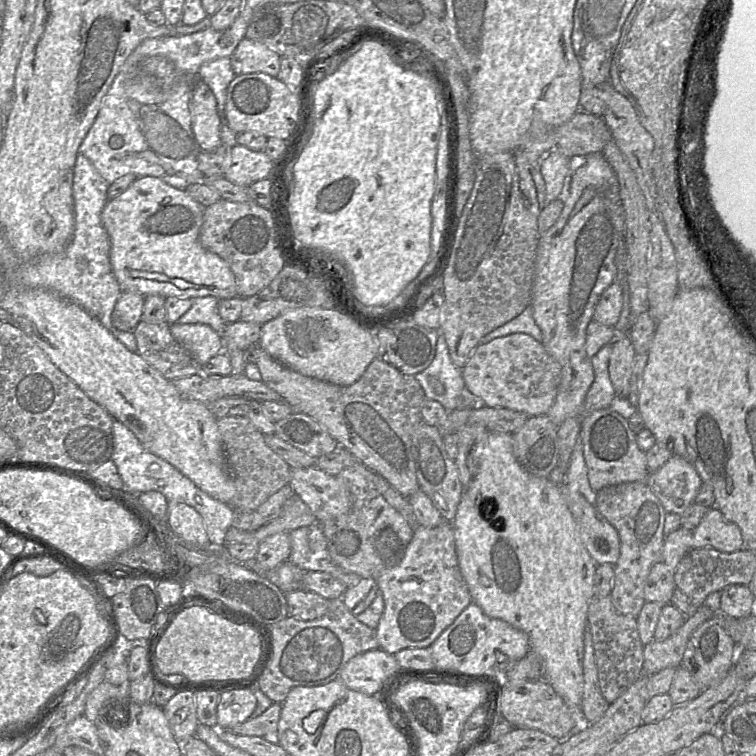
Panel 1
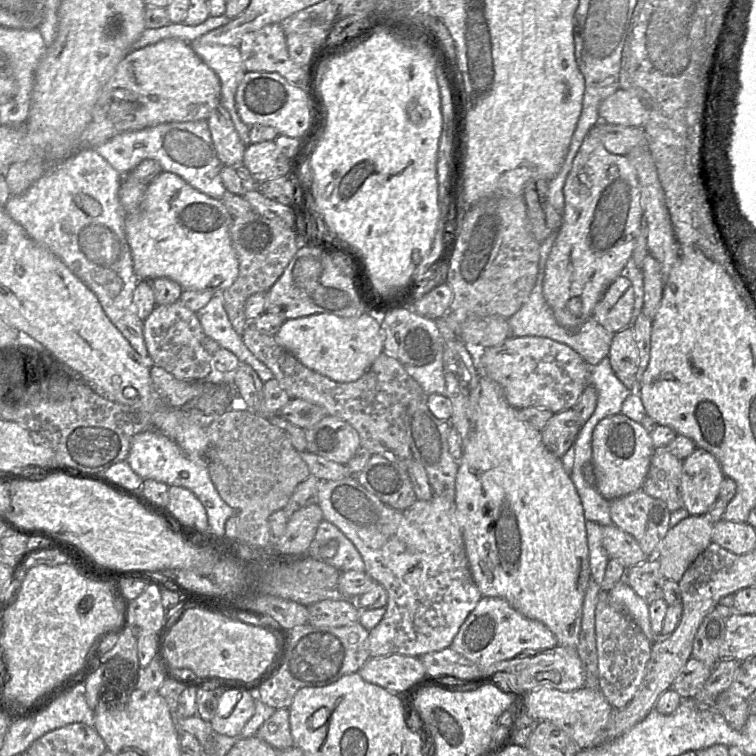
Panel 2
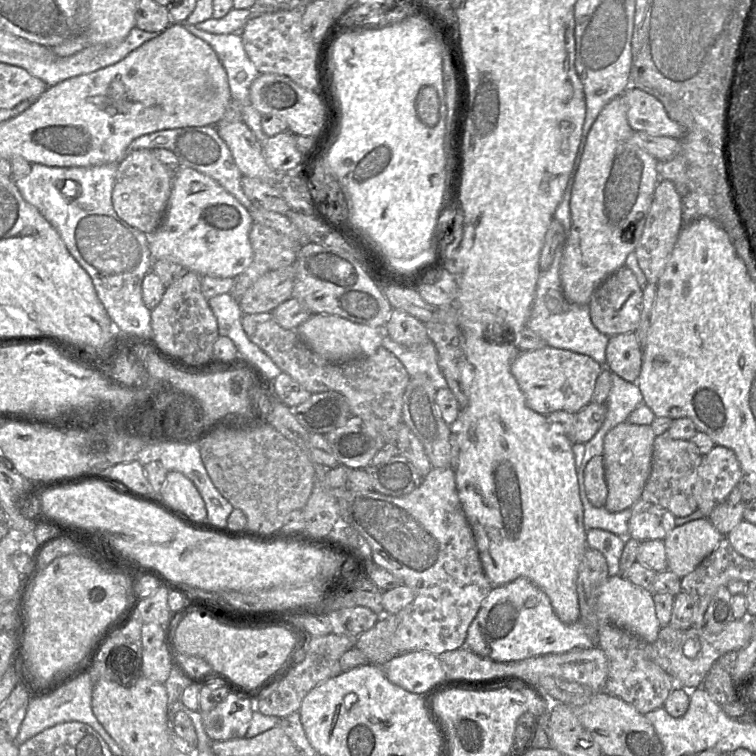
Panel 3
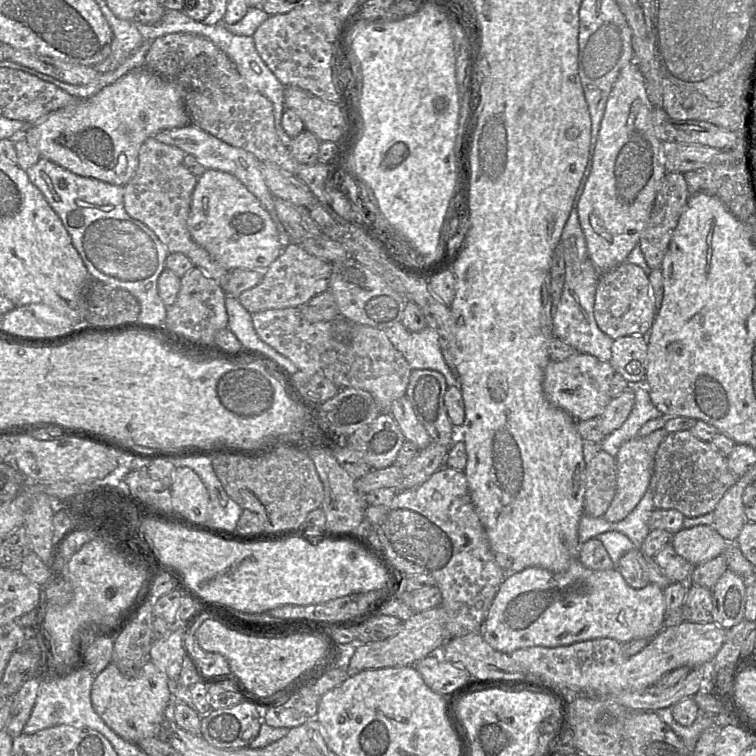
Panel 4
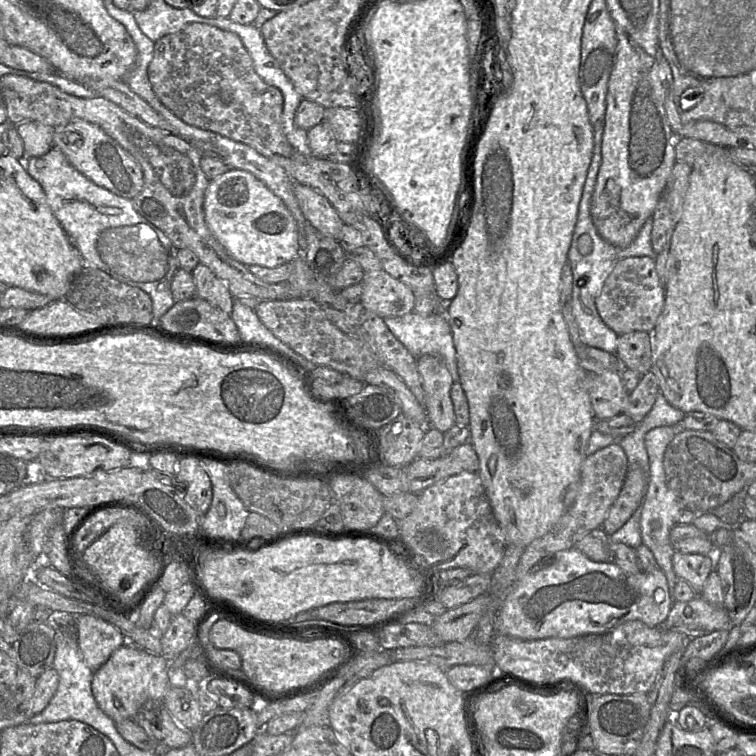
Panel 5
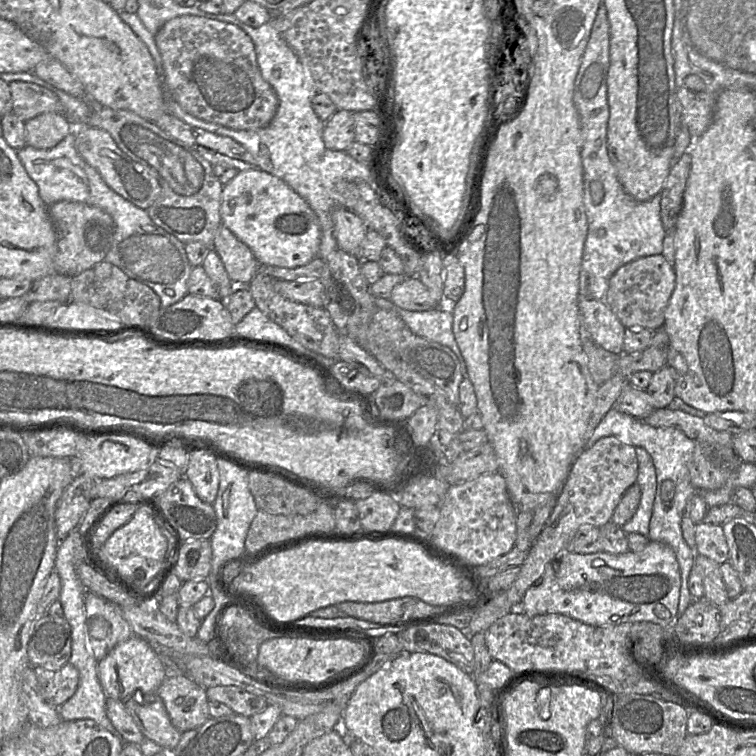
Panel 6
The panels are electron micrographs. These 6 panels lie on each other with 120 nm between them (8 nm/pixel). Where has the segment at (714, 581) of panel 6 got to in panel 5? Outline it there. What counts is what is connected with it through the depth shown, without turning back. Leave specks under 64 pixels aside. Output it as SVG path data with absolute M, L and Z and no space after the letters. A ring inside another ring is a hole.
M675 551L672 568L676 577L687 581L698 595L701 594L704 583L715 568L715 558L710 555L684 554Z

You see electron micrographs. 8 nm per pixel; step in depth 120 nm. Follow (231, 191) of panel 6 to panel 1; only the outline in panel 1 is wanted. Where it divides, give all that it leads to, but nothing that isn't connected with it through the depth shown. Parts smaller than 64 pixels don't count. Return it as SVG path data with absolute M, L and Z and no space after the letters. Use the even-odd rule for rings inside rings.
M153 176L138 177L125 192L107 201L101 212L101 221L110 239L110 262L122 293L134 292L145 297L213 296L219 300L238 296L235 276L229 265L218 255L205 249L200 242L205 208L184 190Z

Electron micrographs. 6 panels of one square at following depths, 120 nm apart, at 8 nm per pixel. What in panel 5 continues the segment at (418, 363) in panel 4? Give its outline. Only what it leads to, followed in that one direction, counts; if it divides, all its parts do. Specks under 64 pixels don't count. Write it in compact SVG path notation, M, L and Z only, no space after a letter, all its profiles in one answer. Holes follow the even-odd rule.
M410 312L400 317L386 317L384 322L415 358L425 354L441 357L453 382L459 382L457 353L446 316Z

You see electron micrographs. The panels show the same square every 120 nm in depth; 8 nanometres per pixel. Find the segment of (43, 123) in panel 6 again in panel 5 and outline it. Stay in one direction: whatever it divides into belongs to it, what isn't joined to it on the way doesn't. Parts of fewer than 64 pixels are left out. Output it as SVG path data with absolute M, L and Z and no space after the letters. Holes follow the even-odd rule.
M24 122L16 126L24 145L24 161L38 158L53 147L55 128L39 122Z

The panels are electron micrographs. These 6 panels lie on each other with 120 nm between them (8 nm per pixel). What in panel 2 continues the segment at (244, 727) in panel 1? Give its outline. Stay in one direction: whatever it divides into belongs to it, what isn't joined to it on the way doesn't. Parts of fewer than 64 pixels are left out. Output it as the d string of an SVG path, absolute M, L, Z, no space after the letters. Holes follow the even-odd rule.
M289 708L276 709L275 713L258 729L255 736L264 740L276 750L295 747L290 730Z

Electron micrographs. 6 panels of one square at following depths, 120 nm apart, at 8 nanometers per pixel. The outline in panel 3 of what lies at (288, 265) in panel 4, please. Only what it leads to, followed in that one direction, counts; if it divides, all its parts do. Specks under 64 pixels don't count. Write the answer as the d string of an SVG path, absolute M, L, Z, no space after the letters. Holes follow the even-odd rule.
M295 264L262 275L238 302L243 315L271 312L292 298L295 278Z

